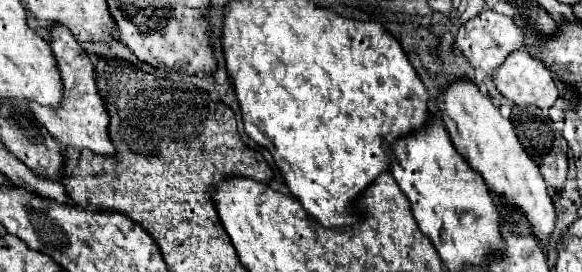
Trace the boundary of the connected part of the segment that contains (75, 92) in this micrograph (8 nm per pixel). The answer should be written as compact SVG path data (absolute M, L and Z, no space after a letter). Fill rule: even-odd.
M53 27L51 31L51 49L55 53L61 77L63 77L63 105L59 109L51 107L41 107L37 103L31 103L31 111L35 119L65 147L73 149L89 149L97 155L113 157L115 155L115 145L109 137L109 113L105 107L105 101L101 99L97 91L97 81L95 81L95 65L89 57L89 53L79 45L79 41L71 35L67 27Z

